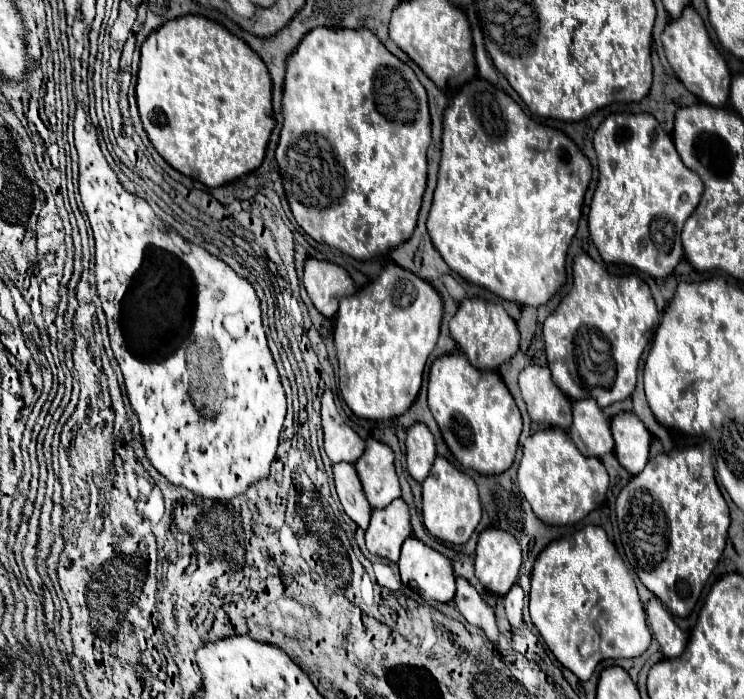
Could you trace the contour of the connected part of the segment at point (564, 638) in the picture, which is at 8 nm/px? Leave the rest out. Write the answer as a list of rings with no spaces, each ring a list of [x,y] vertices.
[[[584,526],[568,538],[550,542],[536,558],[530,590],[530,618],[554,656],[572,670],[580,680],[594,674],[598,662],[606,658],[636,658],[648,650],[652,634],[646,626],[644,606],[638,598],[636,584],[620,558],[616,546],[608,540],[604,528]]]

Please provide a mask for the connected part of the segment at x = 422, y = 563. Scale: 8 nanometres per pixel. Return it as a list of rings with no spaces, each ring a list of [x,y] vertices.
[[[410,536],[402,544],[402,556],[398,560],[402,582],[426,600],[450,602],[454,598],[454,572],[452,564],[440,552],[428,548],[418,538]]]

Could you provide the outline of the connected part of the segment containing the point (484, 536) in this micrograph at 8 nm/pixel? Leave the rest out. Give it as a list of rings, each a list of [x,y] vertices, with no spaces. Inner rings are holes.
[[[486,528],[478,536],[476,578],[492,594],[504,596],[518,580],[522,550],[518,540],[498,528]]]

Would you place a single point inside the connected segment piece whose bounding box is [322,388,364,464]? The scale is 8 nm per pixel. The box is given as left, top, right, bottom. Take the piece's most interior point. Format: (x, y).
(342, 444)

